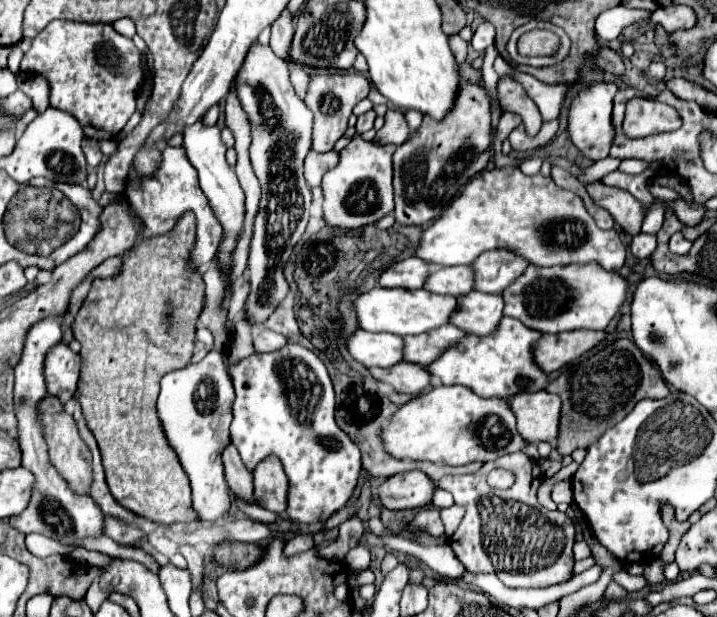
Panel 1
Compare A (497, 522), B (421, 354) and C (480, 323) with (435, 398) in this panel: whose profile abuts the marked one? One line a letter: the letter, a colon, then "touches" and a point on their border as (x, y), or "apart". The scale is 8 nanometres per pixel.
A: touches (512, 453)
B: apart
C: apart

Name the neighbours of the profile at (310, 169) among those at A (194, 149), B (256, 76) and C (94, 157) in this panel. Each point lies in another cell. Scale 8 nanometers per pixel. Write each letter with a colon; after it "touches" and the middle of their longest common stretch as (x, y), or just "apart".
A: apart
B: touches (302, 170)
C: apart

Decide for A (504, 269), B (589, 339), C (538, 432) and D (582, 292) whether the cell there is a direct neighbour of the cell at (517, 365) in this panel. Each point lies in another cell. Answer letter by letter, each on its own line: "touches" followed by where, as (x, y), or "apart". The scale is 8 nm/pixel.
A: apart
B: touches (535, 358)
C: touches (527, 392)
D: touches (524, 324)

